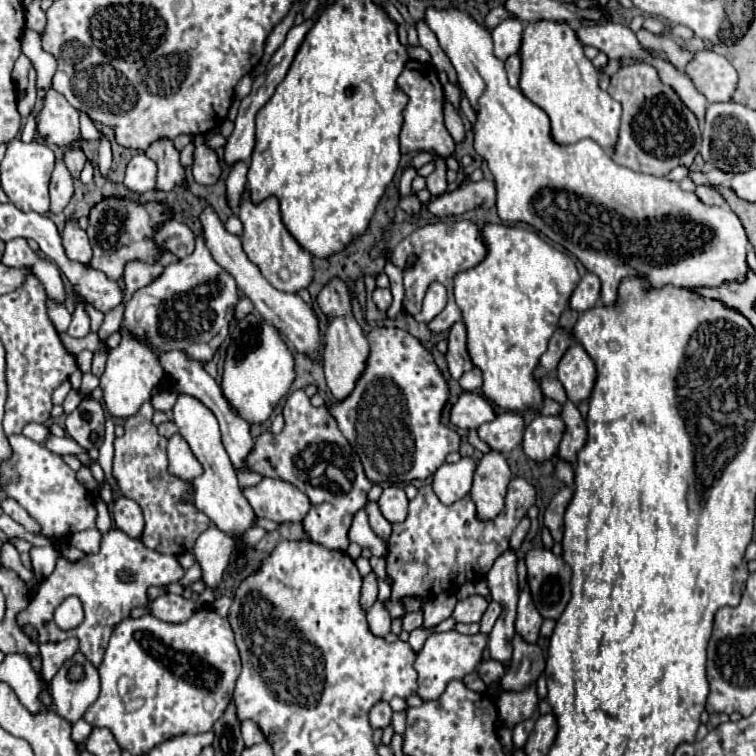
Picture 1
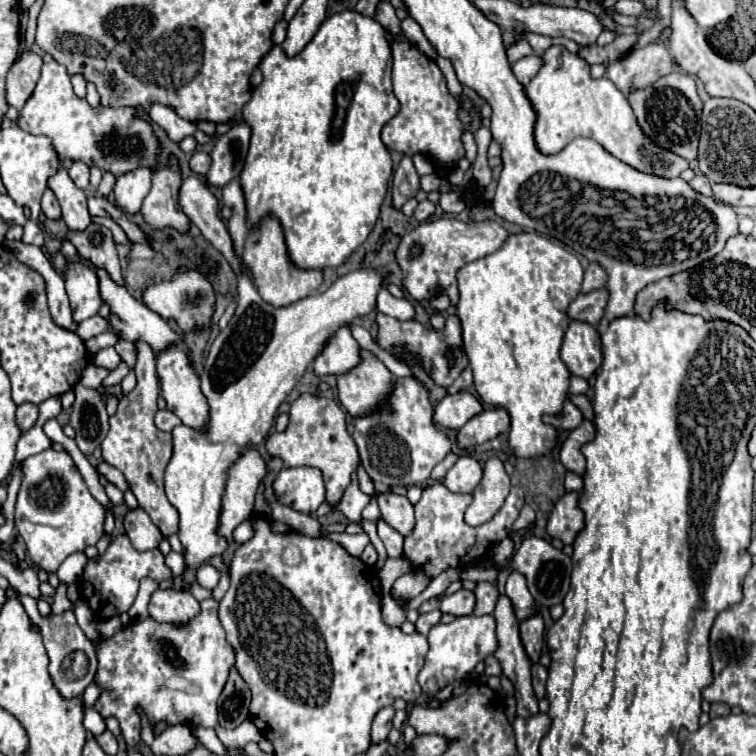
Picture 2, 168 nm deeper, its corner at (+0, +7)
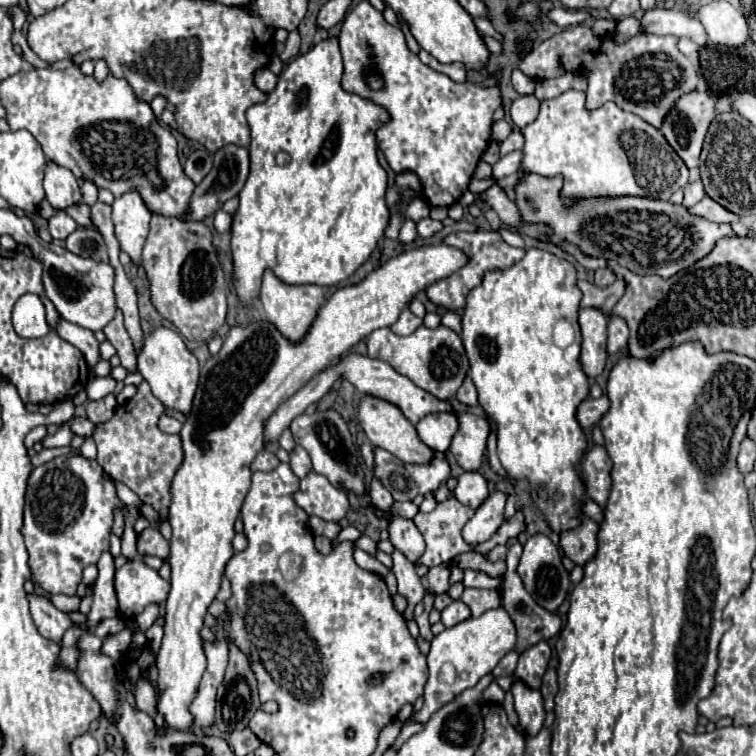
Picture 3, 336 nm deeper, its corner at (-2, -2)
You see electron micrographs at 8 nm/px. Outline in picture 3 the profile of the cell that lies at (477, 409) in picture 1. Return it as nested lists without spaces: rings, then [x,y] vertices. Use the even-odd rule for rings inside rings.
[[[452,411],[430,413],[418,425],[416,431],[420,439],[434,451],[448,451],[454,433],[458,431],[458,415]]]

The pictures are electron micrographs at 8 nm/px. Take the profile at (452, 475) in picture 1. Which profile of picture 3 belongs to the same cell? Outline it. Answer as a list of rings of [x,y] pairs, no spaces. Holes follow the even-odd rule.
[[[464,471],[456,481],[458,483],[456,483],[456,489],[454,489],[454,497],[462,505],[468,505],[472,509],[480,507],[482,501],[490,493],[486,479],[478,471]]]

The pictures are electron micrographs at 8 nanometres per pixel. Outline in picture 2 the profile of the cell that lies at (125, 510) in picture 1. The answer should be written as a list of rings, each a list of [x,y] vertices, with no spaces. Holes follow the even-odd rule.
[[[142,508],[138,510],[130,510],[124,518],[124,528],[126,528],[126,536],[130,538],[132,546],[136,550],[154,550],[158,548],[160,540],[164,538],[158,530],[158,526],[154,526],[154,522],[150,520],[150,516],[146,516],[146,512],[142,512]]]

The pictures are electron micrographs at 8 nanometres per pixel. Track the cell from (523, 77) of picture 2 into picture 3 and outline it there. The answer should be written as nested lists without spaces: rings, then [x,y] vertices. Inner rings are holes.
[[[520,95],[518,99],[514,99],[514,103],[510,107],[510,117],[512,117],[514,125],[518,129],[524,129],[528,123],[532,123],[536,119],[538,107],[540,107],[540,101],[534,95]]]

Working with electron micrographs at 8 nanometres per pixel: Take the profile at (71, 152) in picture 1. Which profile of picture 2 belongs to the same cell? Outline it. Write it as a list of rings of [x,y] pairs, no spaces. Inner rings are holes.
[[[74,162],[72,168],[70,168],[68,172],[70,172],[70,178],[74,180],[74,184],[76,184],[78,188],[86,190],[86,188],[90,186],[90,182],[88,182],[88,178],[90,178],[90,168],[88,168],[86,164],[82,164],[82,162]]]

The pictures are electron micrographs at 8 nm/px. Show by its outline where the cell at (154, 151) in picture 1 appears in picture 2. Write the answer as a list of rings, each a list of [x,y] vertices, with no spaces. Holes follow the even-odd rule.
[[[172,158],[168,166],[162,166],[160,170],[154,172],[152,190],[142,206],[142,216],[146,224],[150,224],[154,230],[174,228],[180,234],[188,232],[190,220],[178,208],[180,184],[182,184],[182,176],[176,166],[176,158]]]

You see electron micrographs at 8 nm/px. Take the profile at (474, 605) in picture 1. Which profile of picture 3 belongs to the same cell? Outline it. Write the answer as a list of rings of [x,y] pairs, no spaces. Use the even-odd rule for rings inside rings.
[[[452,601],[444,611],[442,611],[442,623],[446,627],[454,627],[466,619],[470,619],[470,609],[464,605],[464,601]]]

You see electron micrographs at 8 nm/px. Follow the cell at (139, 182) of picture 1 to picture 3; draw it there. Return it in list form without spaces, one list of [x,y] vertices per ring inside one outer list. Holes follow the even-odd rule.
[[[136,191],[124,193],[112,203],[112,221],[120,249],[126,251],[136,265],[142,261],[140,255],[148,235],[150,215],[150,209],[144,205],[144,201],[140,201],[140,193]]]

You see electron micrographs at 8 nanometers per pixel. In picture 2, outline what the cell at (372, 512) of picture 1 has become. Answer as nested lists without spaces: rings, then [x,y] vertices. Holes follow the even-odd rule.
[[[380,520],[378,522],[378,536],[382,538],[382,542],[384,542],[390,558],[402,558],[404,538],[402,538],[400,532],[394,532],[394,528],[390,528],[384,520]]]

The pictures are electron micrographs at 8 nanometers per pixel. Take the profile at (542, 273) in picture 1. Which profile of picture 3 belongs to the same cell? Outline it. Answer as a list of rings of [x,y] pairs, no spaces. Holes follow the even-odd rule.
[[[528,249],[516,265],[488,271],[478,287],[468,293],[462,313],[462,343],[470,361],[470,377],[478,389],[480,407],[498,425],[498,457],[512,479],[544,483],[546,491],[534,497],[546,513],[550,527],[560,533],[578,525],[576,507],[584,493],[584,483],[576,465],[586,449],[586,437],[578,425],[576,407],[588,397],[590,379],[580,367],[580,329],[578,305],[582,293],[578,287],[576,267],[544,249]],[[558,319],[568,319],[574,325],[576,341],[560,349],[552,343],[552,327]]]

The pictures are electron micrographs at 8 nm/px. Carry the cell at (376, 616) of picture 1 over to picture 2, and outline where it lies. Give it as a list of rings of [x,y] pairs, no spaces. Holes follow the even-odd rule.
[[[390,596],[382,598],[382,616],[390,626],[402,626],[406,622],[406,610]]]

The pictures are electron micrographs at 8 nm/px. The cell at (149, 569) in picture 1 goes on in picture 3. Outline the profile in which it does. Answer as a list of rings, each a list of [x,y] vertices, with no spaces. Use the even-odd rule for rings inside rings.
[[[140,557],[126,561],[114,575],[118,611],[126,619],[134,619],[148,603],[162,603],[168,597],[168,581],[148,567]]]

